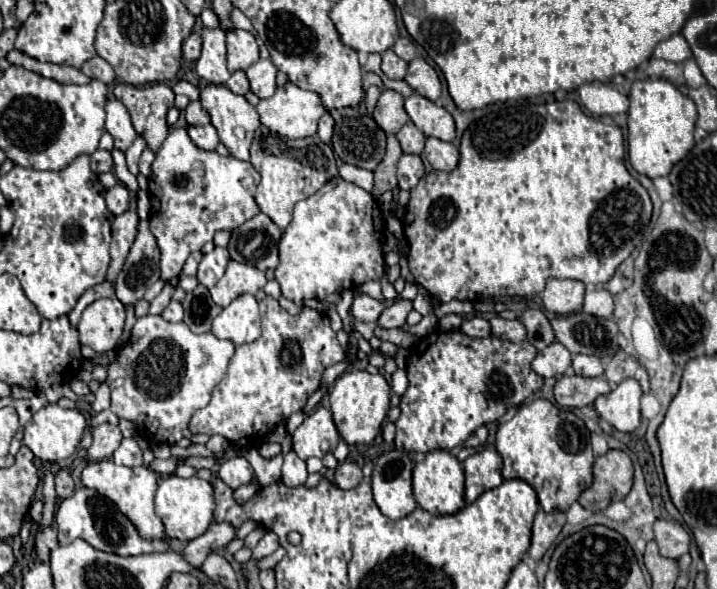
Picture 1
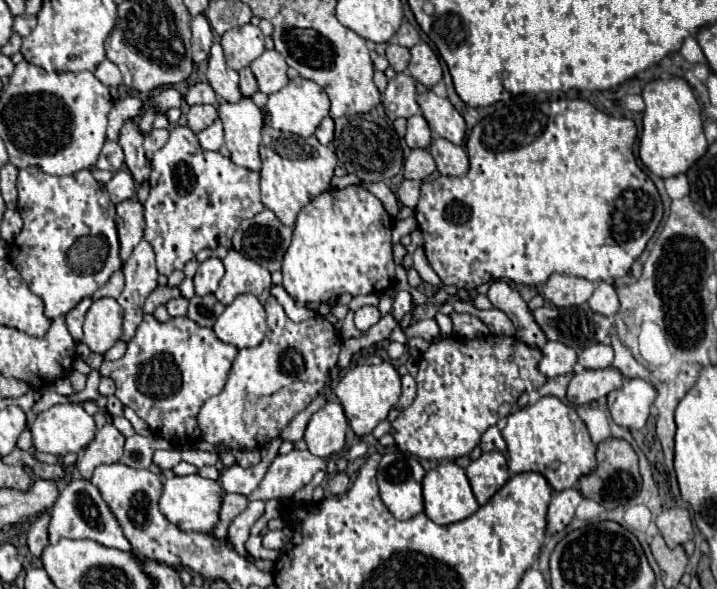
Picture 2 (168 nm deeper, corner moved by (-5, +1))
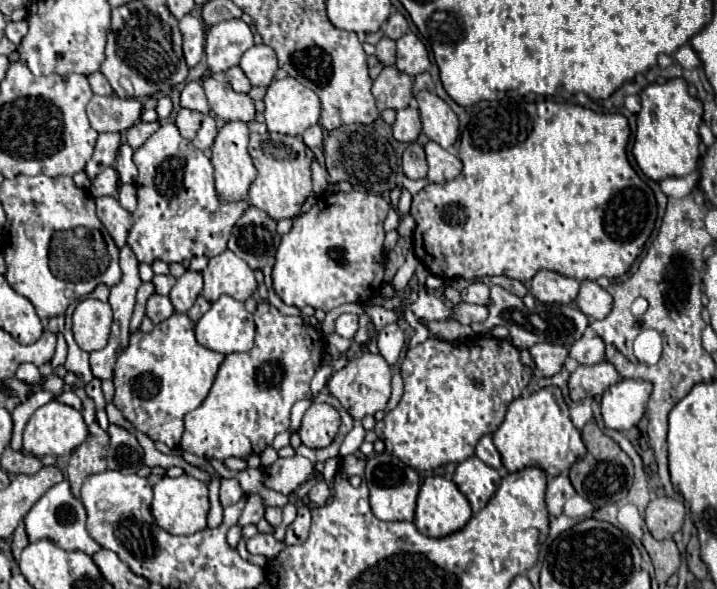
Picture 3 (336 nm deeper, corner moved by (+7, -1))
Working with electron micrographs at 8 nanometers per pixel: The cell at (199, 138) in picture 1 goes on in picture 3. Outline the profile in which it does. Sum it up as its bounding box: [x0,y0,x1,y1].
[192,116,218,150]

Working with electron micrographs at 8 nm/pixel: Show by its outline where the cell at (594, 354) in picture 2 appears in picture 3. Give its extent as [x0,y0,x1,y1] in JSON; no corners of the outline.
[570,336,604,366]

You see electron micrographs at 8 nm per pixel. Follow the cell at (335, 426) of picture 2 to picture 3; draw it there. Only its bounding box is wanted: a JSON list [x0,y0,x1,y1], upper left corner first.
[300,402,340,448]

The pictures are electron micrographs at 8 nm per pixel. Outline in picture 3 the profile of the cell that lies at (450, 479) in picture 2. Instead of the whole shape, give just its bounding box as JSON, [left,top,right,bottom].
[416,476,472,538]

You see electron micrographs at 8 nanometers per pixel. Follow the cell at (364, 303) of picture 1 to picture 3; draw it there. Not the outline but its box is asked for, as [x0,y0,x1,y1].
[336,314,360,338]

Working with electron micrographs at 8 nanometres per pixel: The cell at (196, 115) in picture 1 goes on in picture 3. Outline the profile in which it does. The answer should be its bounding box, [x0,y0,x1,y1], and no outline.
[176,108,202,140]

